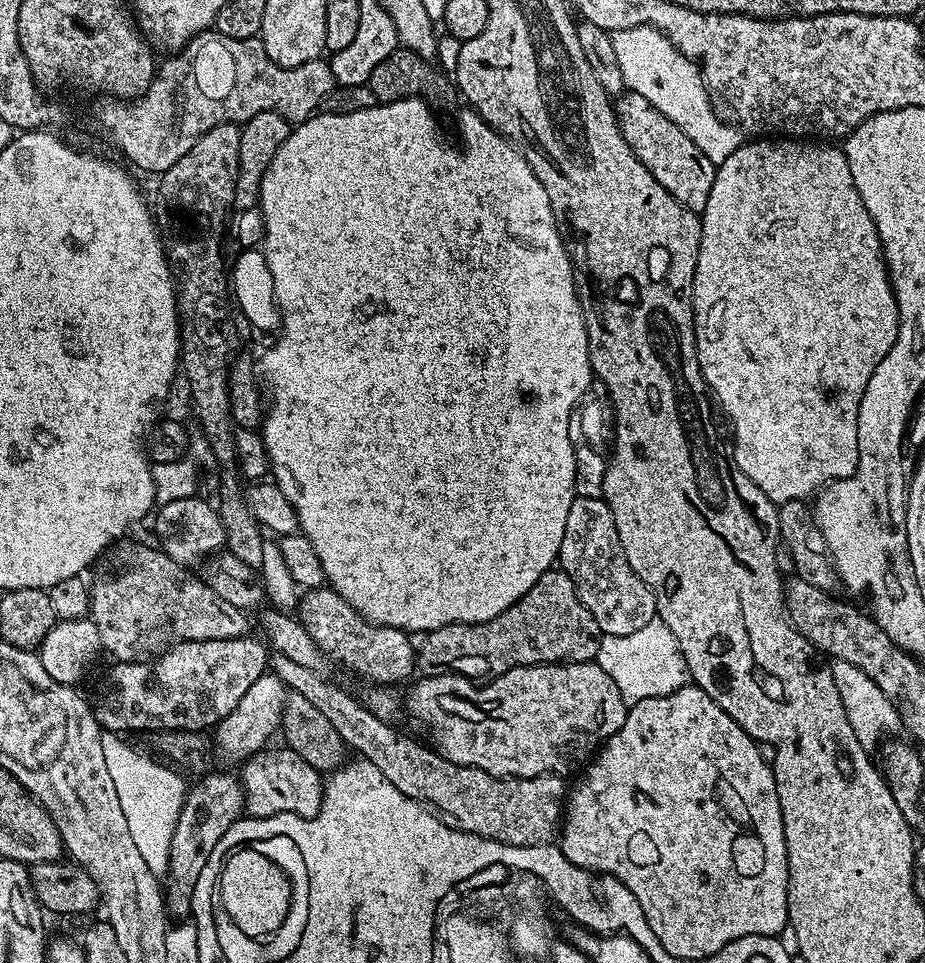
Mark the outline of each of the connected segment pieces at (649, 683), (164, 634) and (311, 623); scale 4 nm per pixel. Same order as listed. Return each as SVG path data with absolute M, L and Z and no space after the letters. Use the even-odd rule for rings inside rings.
M658 618L646 622L646 626L642 626L642 630L634 630L634 634L601 635L595 663L600 664L610 678L614 678L614 686L622 690L625 700L629 702L645 700L648 696L665 696L685 687L690 680L688 663L678 638L674 638L674 634L670 634Z
M117 543L110 556L114 567L128 569L117 576L104 576L90 588L90 619L98 628L101 649L108 651L113 661L140 662L182 640L229 640L249 631L246 613L238 606L230 606L226 598L218 598L199 575L188 576L189 569L170 559L159 547L124 543Z
M327 587L307 589L299 597L298 619L309 631L325 657L366 678L378 686L395 686L416 668L415 647L407 641L407 633L398 628L382 627L364 619L338 593Z

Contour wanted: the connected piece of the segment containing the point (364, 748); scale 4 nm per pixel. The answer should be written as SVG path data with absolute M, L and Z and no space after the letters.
M279 655L274 660L274 673L288 690L302 694L327 717L353 753L374 762L374 766L378 766L378 770L382 770L384 777L398 786L402 794L431 806L461 832L510 846L521 846L522 842L535 840L551 844L561 835L562 817L566 812L565 777L551 775L513 780L491 776L468 764L455 764L427 743L419 744L414 737L403 736L398 729L391 728L389 721L376 717L361 701L359 704L338 685L323 680L321 673L298 666L292 659Z

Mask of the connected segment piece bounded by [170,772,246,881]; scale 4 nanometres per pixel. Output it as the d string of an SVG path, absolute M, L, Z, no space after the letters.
M211 772L201 777L187 791L183 808L179 814L179 820L175 827L173 838L170 842L170 860L176 864L180 855L189 856L192 859L192 869L190 876L192 880L197 880L202 874L202 869L209 861L210 854L215 846L221 841L226 830L236 823L246 808L246 793L243 783L230 774L218 774Z

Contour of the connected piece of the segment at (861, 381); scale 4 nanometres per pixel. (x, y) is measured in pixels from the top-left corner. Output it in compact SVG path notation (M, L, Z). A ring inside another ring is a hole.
M752 138L741 143L740 148L726 158L726 162L716 165L710 199L699 217L702 238L692 283L696 353L704 383L708 385L719 411L721 408L732 423L731 459L739 475L744 475L759 495L770 498L775 504L791 500L807 501L832 481L845 480L854 474L858 466L858 406L862 402L862 394L866 394L870 374L874 374L878 362L882 362L882 358L896 347L900 311L892 293L893 282L888 277L884 247L878 238L874 218L870 218L858 194L858 186L854 186L854 174L850 174L850 162L843 151L828 142L805 142L800 138Z

